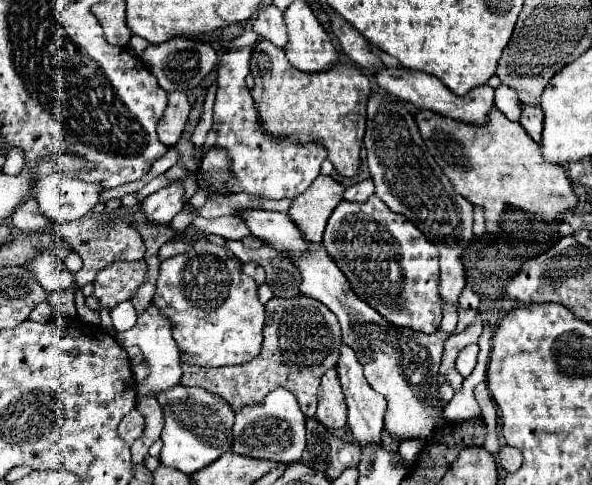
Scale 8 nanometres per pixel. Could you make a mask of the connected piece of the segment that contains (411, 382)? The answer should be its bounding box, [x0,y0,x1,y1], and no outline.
[291,246,457,440]

